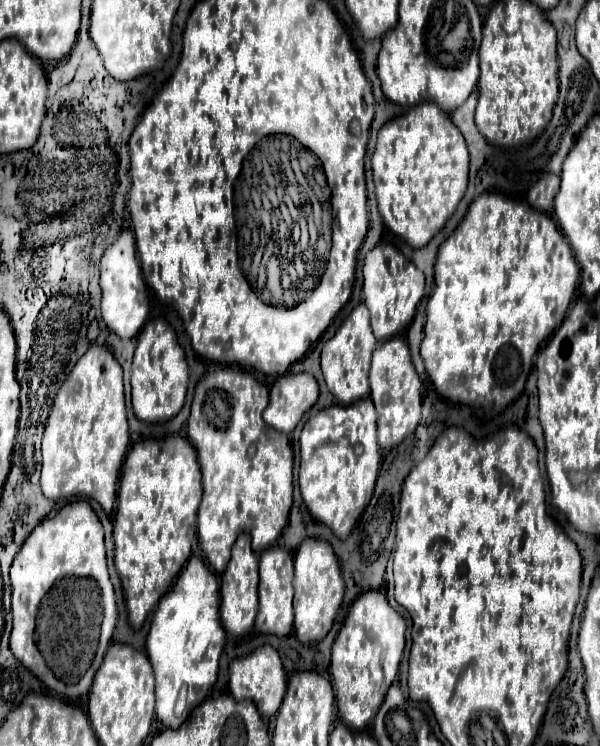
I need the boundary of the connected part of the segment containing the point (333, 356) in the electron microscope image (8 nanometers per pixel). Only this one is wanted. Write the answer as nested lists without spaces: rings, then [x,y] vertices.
[[[358,304],[348,314],[348,318],[340,324],[336,334],[324,344],[322,354],[320,354],[322,372],[324,372],[324,378],[326,378],[328,390],[334,394],[336,402],[352,404],[352,402],[368,396],[368,390],[370,390],[368,370],[370,370],[370,358],[372,358],[374,346],[376,346],[376,338],[372,336],[368,308],[364,308],[364,304]]]

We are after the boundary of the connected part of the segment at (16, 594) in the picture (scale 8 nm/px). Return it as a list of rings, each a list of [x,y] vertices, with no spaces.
[[[74,502],[66,504],[54,516],[46,516],[30,532],[28,540],[24,540],[20,552],[16,554],[16,560],[10,568],[10,584],[14,616],[14,628],[10,636],[12,654],[54,694],[66,698],[88,694],[118,620],[114,588],[106,566],[104,530],[92,506],[88,502]]]

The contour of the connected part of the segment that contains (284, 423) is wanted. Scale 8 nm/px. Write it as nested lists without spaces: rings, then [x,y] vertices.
[[[282,374],[270,388],[270,404],[264,410],[264,422],[278,432],[290,434],[316,400],[318,382],[312,374]]]

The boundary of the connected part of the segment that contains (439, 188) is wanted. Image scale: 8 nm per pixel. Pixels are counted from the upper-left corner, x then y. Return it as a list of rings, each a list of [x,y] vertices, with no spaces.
[[[418,104],[408,114],[392,118],[380,128],[376,150],[372,156],[372,170],[374,170],[376,200],[384,224],[394,234],[404,238],[412,248],[422,248],[436,232],[442,230],[442,226],[454,214],[458,202],[466,192],[468,186],[466,140],[464,136],[460,136],[460,130],[456,128],[456,124],[452,124],[450,116],[446,112],[440,112],[436,104]]]

